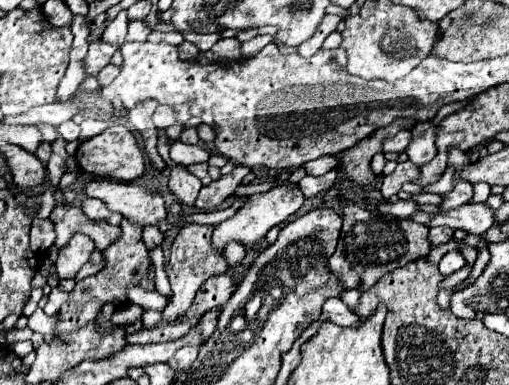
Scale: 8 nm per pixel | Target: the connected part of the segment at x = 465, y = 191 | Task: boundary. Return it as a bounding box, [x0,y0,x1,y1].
[441,181,471,209]

